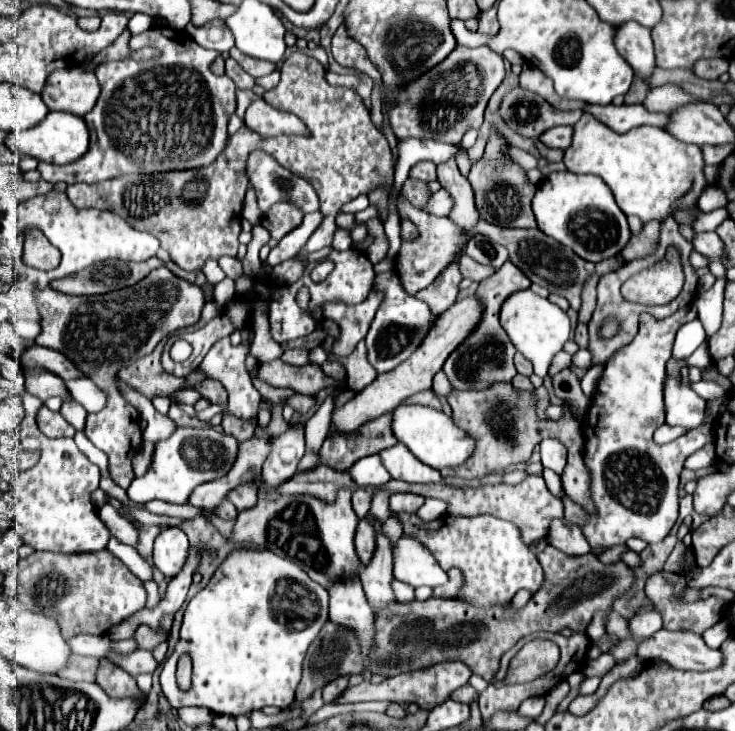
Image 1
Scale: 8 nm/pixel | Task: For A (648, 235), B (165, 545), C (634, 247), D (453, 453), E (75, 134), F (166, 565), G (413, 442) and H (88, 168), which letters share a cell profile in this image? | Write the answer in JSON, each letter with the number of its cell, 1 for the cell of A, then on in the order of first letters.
{"A":1,"B":2,"C":1,"D":3,"E":4,"F":2,"G":3,"H":5}

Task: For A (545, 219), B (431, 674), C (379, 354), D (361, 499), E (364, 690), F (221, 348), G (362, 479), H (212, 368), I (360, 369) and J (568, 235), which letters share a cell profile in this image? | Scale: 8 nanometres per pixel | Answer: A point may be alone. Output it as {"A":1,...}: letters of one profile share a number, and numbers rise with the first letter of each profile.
{"A":1,"B":2,"C":3,"D":4,"E":2,"F":5,"G":6,"H":5,"I":7,"J":1}

